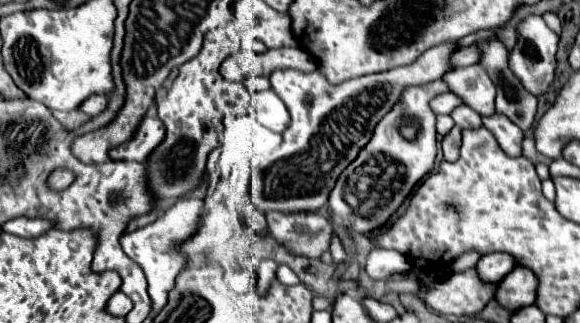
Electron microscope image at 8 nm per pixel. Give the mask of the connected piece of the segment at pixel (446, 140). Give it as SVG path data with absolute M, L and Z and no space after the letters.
M453 126L449 130L449 134L443 136L443 154L445 154L445 160L453 162L459 158L459 148L461 148L461 128L459 126Z

